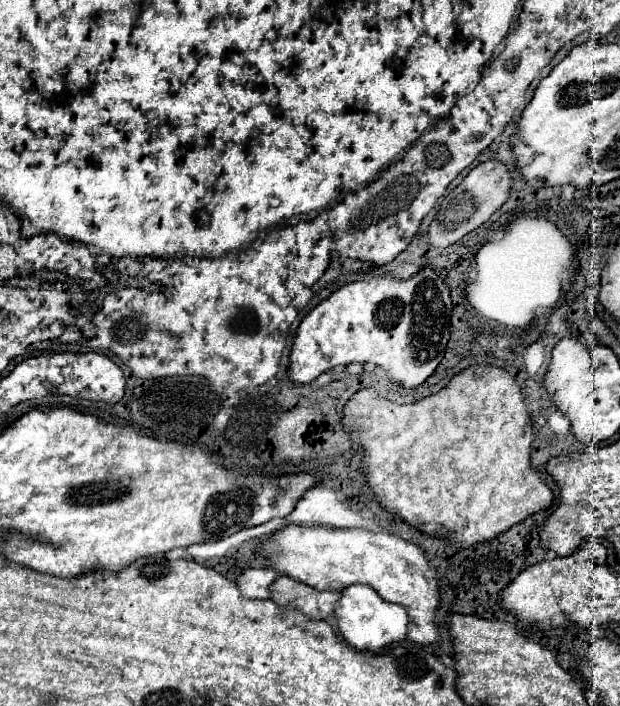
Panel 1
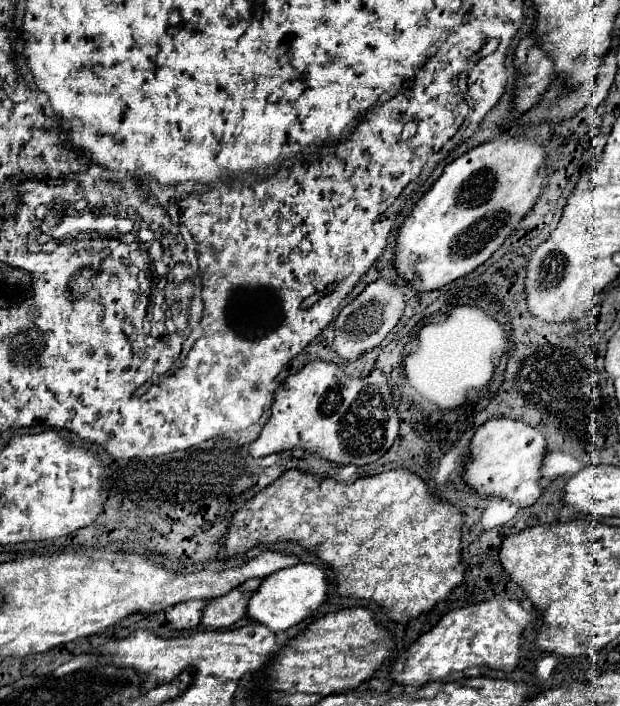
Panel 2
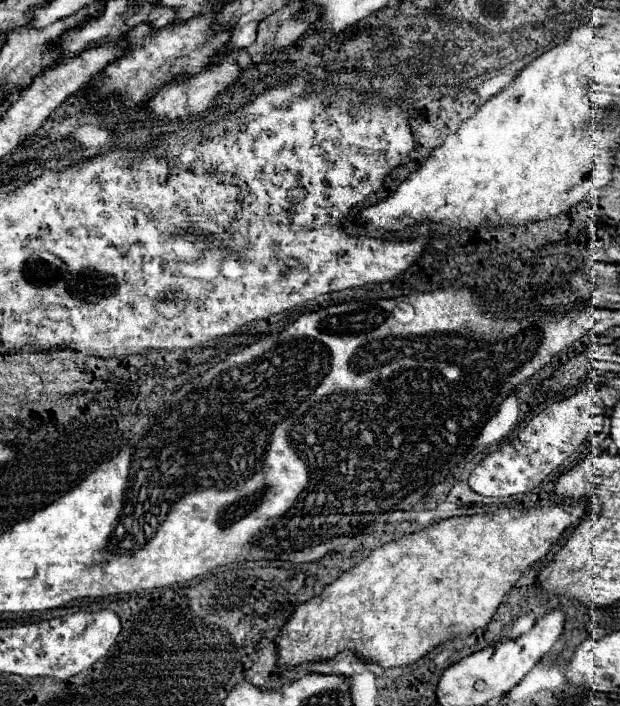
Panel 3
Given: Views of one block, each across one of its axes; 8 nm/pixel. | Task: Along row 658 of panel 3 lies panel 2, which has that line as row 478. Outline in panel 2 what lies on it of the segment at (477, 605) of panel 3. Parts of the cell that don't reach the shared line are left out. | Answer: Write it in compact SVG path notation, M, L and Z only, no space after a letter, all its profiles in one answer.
M288 470L276 482L252 496L252 500L232 516L220 544L224 544L222 556L234 558L236 554L260 544L296 542L334 570L336 592L340 596L372 600L390 620L406 624L408 620L428 612L462 582L464 566L460 564L460 528L460 510L430 496L424 480L410 470L382 472L378 476L358 478L354 484L340 484L332 478Z

